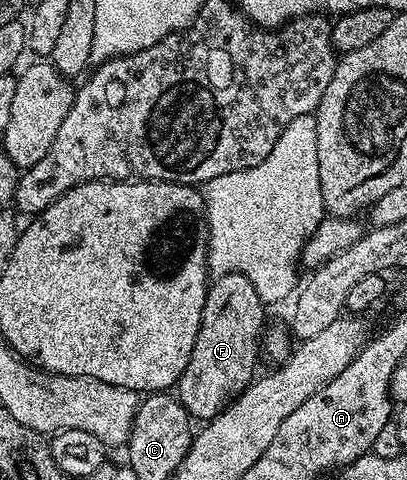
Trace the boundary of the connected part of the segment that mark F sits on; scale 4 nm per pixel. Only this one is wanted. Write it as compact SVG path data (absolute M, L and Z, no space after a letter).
M240 273L218 275L210 282L191 361L187 361L187 369L183 369L175 384L175 398L194 420L215 418L225 410L231 397L240 395L253 382L253 366L259 358L259 342L267 325L265 311L266 304L255 293L255 285Z

